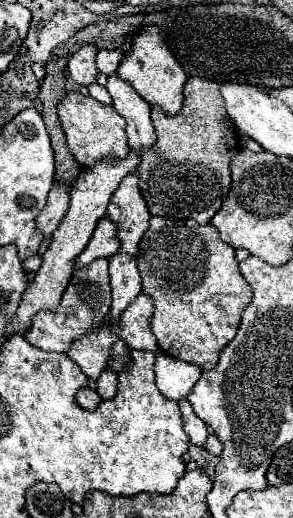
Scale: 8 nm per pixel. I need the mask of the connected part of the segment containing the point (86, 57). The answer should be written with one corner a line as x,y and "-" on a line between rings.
84,45
80,47
68,61
68,73
70,77
78,83
78,85
92,85
96,81
98,69
94,63
98,49
94,49
92,45

